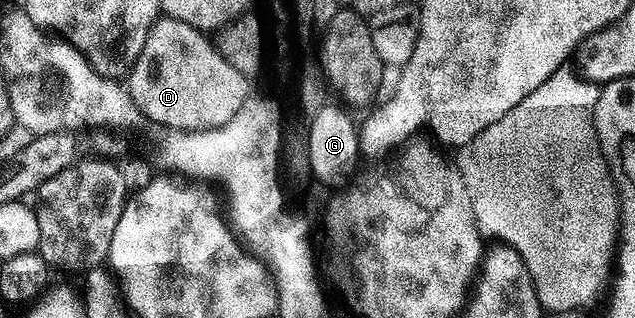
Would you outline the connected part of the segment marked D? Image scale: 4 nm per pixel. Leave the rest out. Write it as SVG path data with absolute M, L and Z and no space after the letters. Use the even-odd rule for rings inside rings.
M160 16L156 18L148 29L145 36L145 42L141 48L137 60L131 65L129 73L125 78L125 89L131 96L131 103L134 104L136 111L140 115L143 114L151 122L156 122L157 125L163 126L159 128L166 128L167 130L208 130L209 128L217 128L221 124L225 124L225 120L229 120L229 116L233 116L243 107L243 101L249 97L249 90L247 90L247 82L249 82L248 75L237 72L237 68L233 68L227 61L220 57L219 53L211 45L210 39L202 31L197 28L193 28L177 20L176 18L168 18L166 16Z

